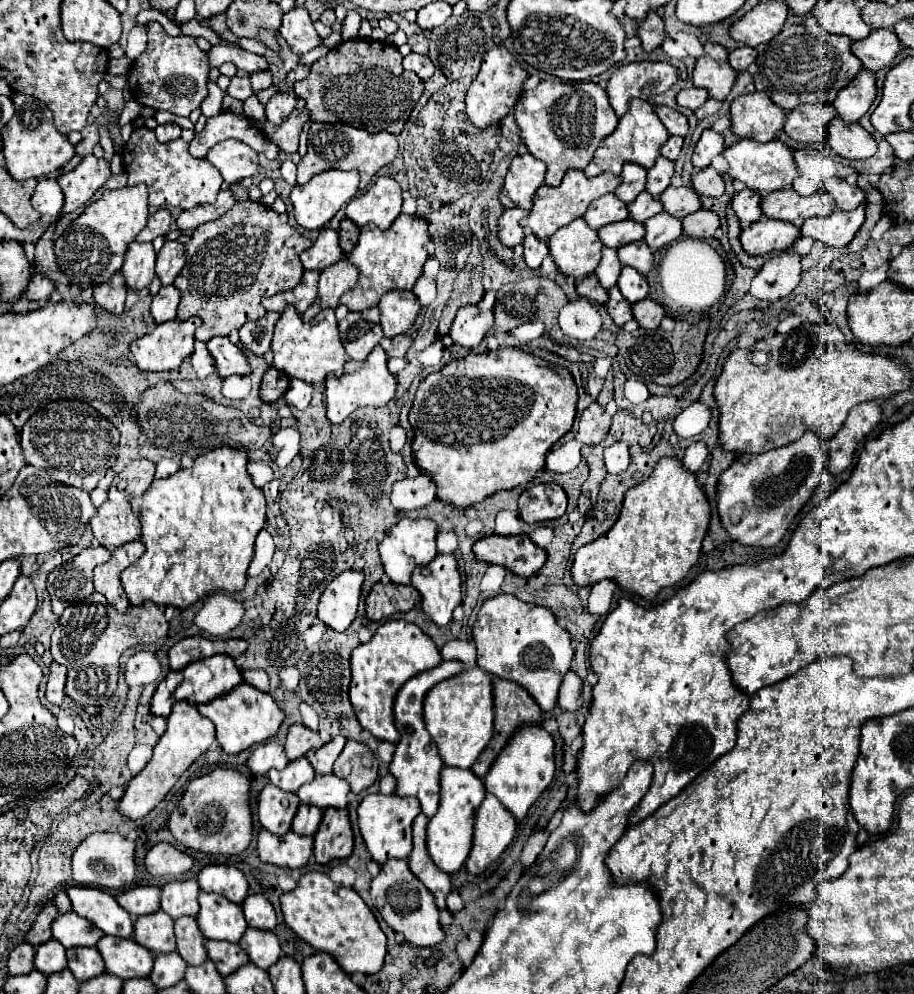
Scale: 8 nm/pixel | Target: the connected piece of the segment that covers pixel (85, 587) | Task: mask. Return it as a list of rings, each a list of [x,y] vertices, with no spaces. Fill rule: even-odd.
[[[93,543],[47,575],[47,591],[57,615],[61,615],[65,607],[69,607],[67,601],[81,601],[95,591],[93,569],[95,565],[109,561],[109,557],[111,551],[107,547]]]

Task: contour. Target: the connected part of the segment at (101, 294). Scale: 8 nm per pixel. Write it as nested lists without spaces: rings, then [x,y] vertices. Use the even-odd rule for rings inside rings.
[[[117,271],[117,275],[113,275],[113,279],[109,283],[93,287],[95,303],[99,307],[105,307],[111,313],[123,311],[125,295],[127,295],[127,287],[125,287],[125,277],[121,275],[121,271]]]

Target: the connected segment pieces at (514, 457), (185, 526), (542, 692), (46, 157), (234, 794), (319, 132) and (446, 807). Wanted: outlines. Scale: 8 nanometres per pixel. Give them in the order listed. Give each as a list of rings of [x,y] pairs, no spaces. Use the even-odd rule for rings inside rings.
[[[505,347],[481,355],[469,353],[463,359],[449,361],[441,371],[427,375],[419,383],[409,411],[409,423],[415,433],[415,463],[435,481],[439,501],[455,507],[479,503],[501,489],[513,489],[535,479],[545,467],[547,451],[571,431],[577,413],[577,399],[577,385],[565,367],[553,367],[517,347]]]
[[[219,447],[219,449],[213,449],[213,451],[197,457],[191,469],[179,469],[175,475],[171,475],[167,479],[155,479],[149,485],[149,491],[145,491],[145,495],[131,499],[131,507],[133,507],[133,511],[139,517],[141,527],[143,527],[141,529],[141,541],[145,543],[145,553],[129,569],[125,569],[121,573],[121,583],[123,583],[123,589],[125,589],[131,605],[141,605],[143,601],[153,601],[157,605],[175,605],[175,607],[185,609],[185,607],[197,603],[199,599],[207,597],[211,591],[241,591],[243,589],[245,579],[247,579],[249,563],[253,561],[255,537],[265,525],[265,495],[263,495],[261,489],[257,489],[253,485],[251,475],[247,473],[247,463],[249,463],[249,457],[247,457],[245,451],[233,449],[233,447]]]
[[[507,593],[491,597],[477,615],[473,639],[477,645],[477,665],[483,671],[519,683],[545,713],[557,707],[557,689],[563,675],[569,671],[573,647],[569,631],[557,623],[547,607],[525,603]]]
[[[15,93],[13,105],[15,105],[15,115],[1,131],[3,153],[7,159],[7,171],[11,173],[11,177],[17,181],[25,181],[29,177],[39,179],[61,169],[75,155],[75,147],[69,143],[65,135],[57,131],[53,123],[53,113],[49,111],[49,107],[45,107],[45,103],[25,93]]]
[[[213,769],[211,773],[197,777],[189,783],[185,795],[181,797],[177,809],[169,817],[169,829],[173,837],[189,849],[217,855],[237,855],[247,849],[253,833],[253,813],[251,813],[251,777],[235,771],[235,769]]]
[[[311,123],[307,131],[307,155],[301,157],[297,165],[297,183],[305,185],[313,175],[329,169],[357,169],[361,175],[359,189],[365,189],[371,183],[371,177],[385,165],[389,165],[397,155],[397,137],[391,133],[367,133],[349,125],[327,125]]]
[[[443,767],[441,771],[441,801],[439,811],[427,825],[427,851],[437,867],[445,873],[459,873],[465,867],[465,859],[469,857],[473,845],[473,825],[475,811],[483,803],[487,791],[481,779],[473,775],[473,771],[461,771],[457,767]]]

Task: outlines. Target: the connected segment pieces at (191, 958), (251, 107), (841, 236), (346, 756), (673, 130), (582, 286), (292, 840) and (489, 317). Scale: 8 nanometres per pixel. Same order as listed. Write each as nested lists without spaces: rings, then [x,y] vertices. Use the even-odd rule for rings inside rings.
[[[179,917],[175,921],[175,937],[177,937],[177,951],[189,965],[201,965],[207,961],[205,955],[205,935],[197,929],[195,917]]]
[[[251,95],[245,103],[243,103],[243,111],[249,119],[253,121],[265,121],[265,105],[257,99],[257,95]]]
[[[865,203],[853,211],[835,211],[827,217],[807,219],[801,227],[803,237],[817,239],[831,247],[845,247],[865,221]]]
[[[351,739],[337,757],[333,773],[345,779],[353,793],[361,793],[377,781],[377,757],[369,747]]]
[[[667,105],[655,107],[655,113],[663,121],[663,125],[667,127],[669,135],[681,135],[681,137],[687,135],[689,123],[687,123],[687,117],[683,113],[679,113],[679,111],[675,111],[673,107],[667,107]]]
[[[587,275],[585,279],[581,279],[581,281],[577,283],[577,293],[579,293],[581,297],[591,299],[591,301],[601,303],[601,305],[605,305],[607,299],[609,299],[607,291],[601,287],[601,283],[595,279],[595,275]]]
[[[261,829],[257,837],[257,849],[261,861],[297,869],[307,865],[309,857],[313,855],[313,837],[297,835],[295,831],[285,835],[271,835],[271,831]]]
[[[465,305],[457,311],[457,317],[451,325],[449,335],[455,343],[475,349],[487,335],[493,325],[493,313],[479,309],[479,305]]]

